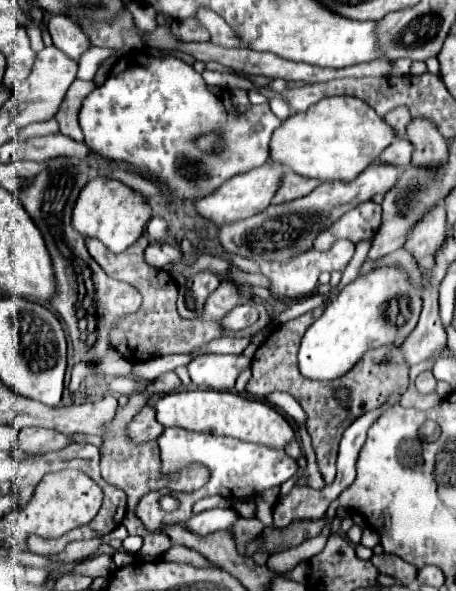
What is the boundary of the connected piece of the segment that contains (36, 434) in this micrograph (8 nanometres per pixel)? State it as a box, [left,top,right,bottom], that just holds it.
[18,428,74,454]

